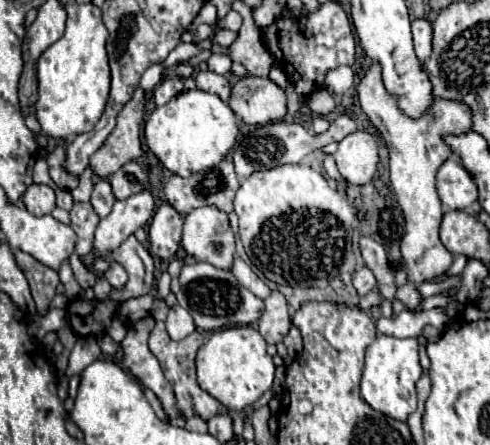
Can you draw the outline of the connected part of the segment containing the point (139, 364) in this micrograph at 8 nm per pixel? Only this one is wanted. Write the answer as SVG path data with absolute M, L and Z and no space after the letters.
M151 315L129 325L127 335L121 341L121 349L123 349L121 363L137 377L137 381L143 387L149 387L161 399L163 409L169 417L177 417L179 411L175 409L173 387L165 379L157 357L147 347L147 339L153 327L155 327L155 319Z

